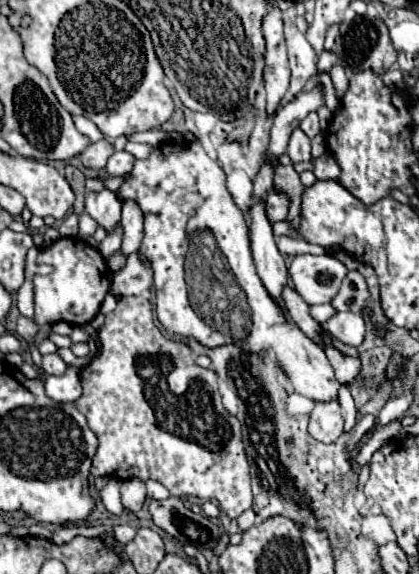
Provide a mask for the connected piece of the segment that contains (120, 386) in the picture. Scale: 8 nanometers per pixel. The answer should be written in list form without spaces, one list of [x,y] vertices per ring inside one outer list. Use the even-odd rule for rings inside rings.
[[[120,297],[116,309],[106,315],[106,323],[98,337],[102,351],[80,373],[84,391],[76,401],[78,411],[88,419],[88,427],[98,437],[98,449],[90,473],[94,477],[112,477],[120,481],[132,477],[142,481],[156,479],[176,497],[190,501],[194,497],[216,501],[232,519],[250,509],[252,491],[248,461],[240,431],[230,427],[228,413],[222,407],[216,373],[198,367],[194,353],[186,343],[172,341],[160,333],[152,319],[152,305],[144,297]]]

